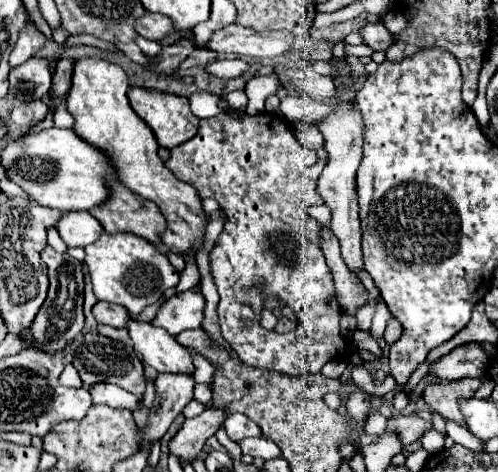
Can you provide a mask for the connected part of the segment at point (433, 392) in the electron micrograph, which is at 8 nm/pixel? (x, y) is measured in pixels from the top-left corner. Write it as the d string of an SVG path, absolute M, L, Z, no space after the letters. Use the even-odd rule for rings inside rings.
M462 378L458 382L428 384L422 398L430 410L440 412L446 420L456 422L458 426L466 428L466 420L460 412L458 400L460 398L474 398L480 384L482 384L482 380L478 380L478 378Z

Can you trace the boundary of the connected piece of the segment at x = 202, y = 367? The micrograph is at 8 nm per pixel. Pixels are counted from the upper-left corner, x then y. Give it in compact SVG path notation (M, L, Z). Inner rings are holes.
M198 358L198 360L196 360L194 382L196 382L196 384L206 384L208 388L212 388L212 374L214 374L214 368L212 368L206 360Z

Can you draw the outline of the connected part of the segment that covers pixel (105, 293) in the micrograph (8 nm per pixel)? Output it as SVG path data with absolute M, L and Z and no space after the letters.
M102 234L94 244L84 248L86 266L90 270L94 294L98 300L114 302L138 316L146 306L160 300L166 288L178 284L180 272L168 262L166 254L136 234Z

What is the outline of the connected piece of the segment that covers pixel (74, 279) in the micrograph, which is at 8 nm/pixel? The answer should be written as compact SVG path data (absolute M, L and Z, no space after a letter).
M46 246L46 250L42 250L42 260L48 266L48 274L50 274L50 288L48 288L48 296L46 302L42 304L40 312L36 314L34 322L30 324L28 332L30 332L30 346L46 352L46 354L54 354L66 348L66 344L82 332L84 328L84 312L82 312L82 302L84 302L84 276L82 276L82 264L74 258L70 258L68 254L58 254L54 252L50 246Z

